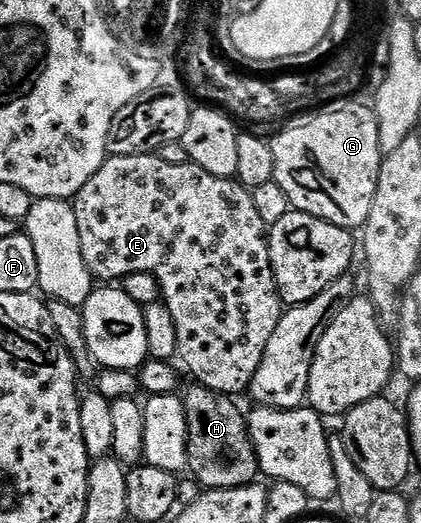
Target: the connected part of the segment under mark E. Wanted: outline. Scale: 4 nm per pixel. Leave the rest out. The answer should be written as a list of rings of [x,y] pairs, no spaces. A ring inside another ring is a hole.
[[[155,152],[108,157],[106,164],[93,175],[89,184],[85,184],[85,188],[81,188],[75,195],[73,205],[77,216],[77,232],[81,236],[81,256],[85,256],[85,264],[91,269],[92,278],[103,284],[111,284],[133,272],[154,274],[161,287],[162,301],[167,303],[169,312],[173,312],[173,324],[177,324],[178,361],[187,365],[188,372],[195,377],[192,379],[198,385],[232,396],[239,396],[242,390],[243,393],[250,391],[253,376],[261,364],[261,356],[265,356],[265,344],[269,344],[269,336],[273,336],[273,331],[277,329],[285,307],[300,306],[325,292],[325,288],[329,288],[350,271],[347,269],[350,268],[355,254],[357,258],[357,238],[352,231],[294,208],[282,220],[277,220],[277,224],[269,230],[265,220],[261,220],[261,215],[257,213],[257,204],[253,204],[251,191],[235,178],[213,176],[192,161],[185,164],[165,164],[165,160],[161,160]]]

